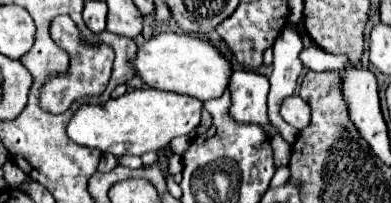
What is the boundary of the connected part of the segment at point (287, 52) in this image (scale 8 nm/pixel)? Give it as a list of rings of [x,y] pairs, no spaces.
[[[287,24],[287,28],[279,34],[279,38],[273,44],[275,60],[273,60],[273,74],[269,76],[269,84],[271,84],[269,120],[289,144],[295,142],[297,130],[279,116],[279,104],[283,102],[285,96],[293,94],[293,90],[297,86],[297,78],[303,70],[303,64],[299,60],[299,52],[303,50],[303,42],[301,42],[299,32],[291,26],[293,24]]]

